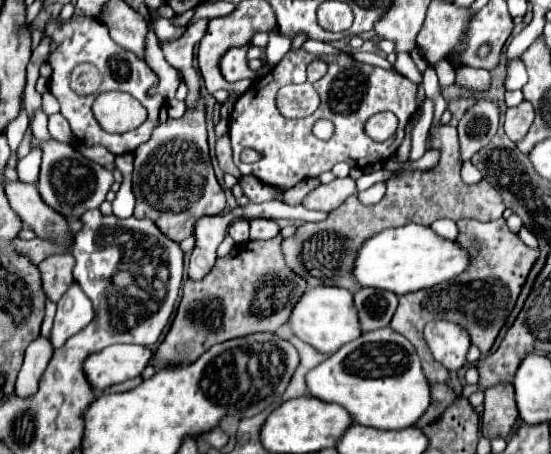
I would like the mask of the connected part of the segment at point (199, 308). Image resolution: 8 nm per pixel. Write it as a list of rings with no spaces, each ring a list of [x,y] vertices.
[[[280,234],[264,242],[236,244],[228,256],[216,260],[216,266],[202,282],[188,280],[176,318],[154,360],[166,366],[194,362],[214,344],[256,332],[276,332],[288,322],[292,304],[304,294],[306,282],[294,272],[288,272],[280,244]]]

